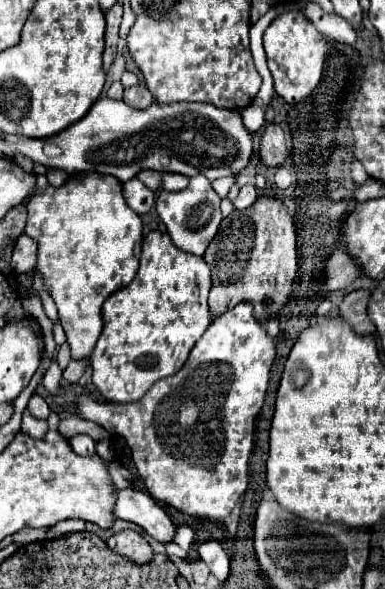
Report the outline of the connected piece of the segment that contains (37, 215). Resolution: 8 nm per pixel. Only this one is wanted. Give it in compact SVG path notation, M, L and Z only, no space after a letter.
M78 172L72 174L60 188L48 184L46 190L34 192L26 204L28 224L26 234L38 242L36 270L44 280L48 294L54 298L62 328L68 338L72 360L90 360L94 344L102 332L102 304L104 300L128 286L138 272L138 258L142 250L142 220L126 204L122 182L108 174Z

